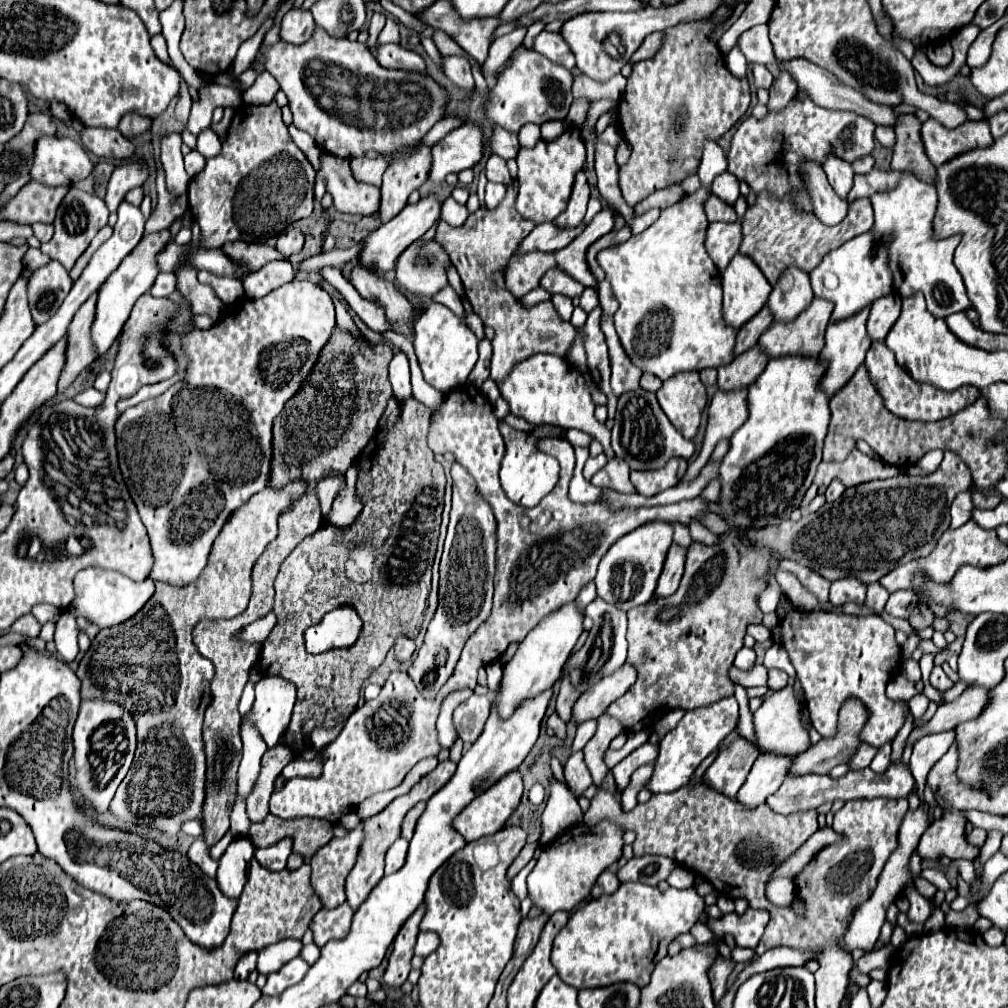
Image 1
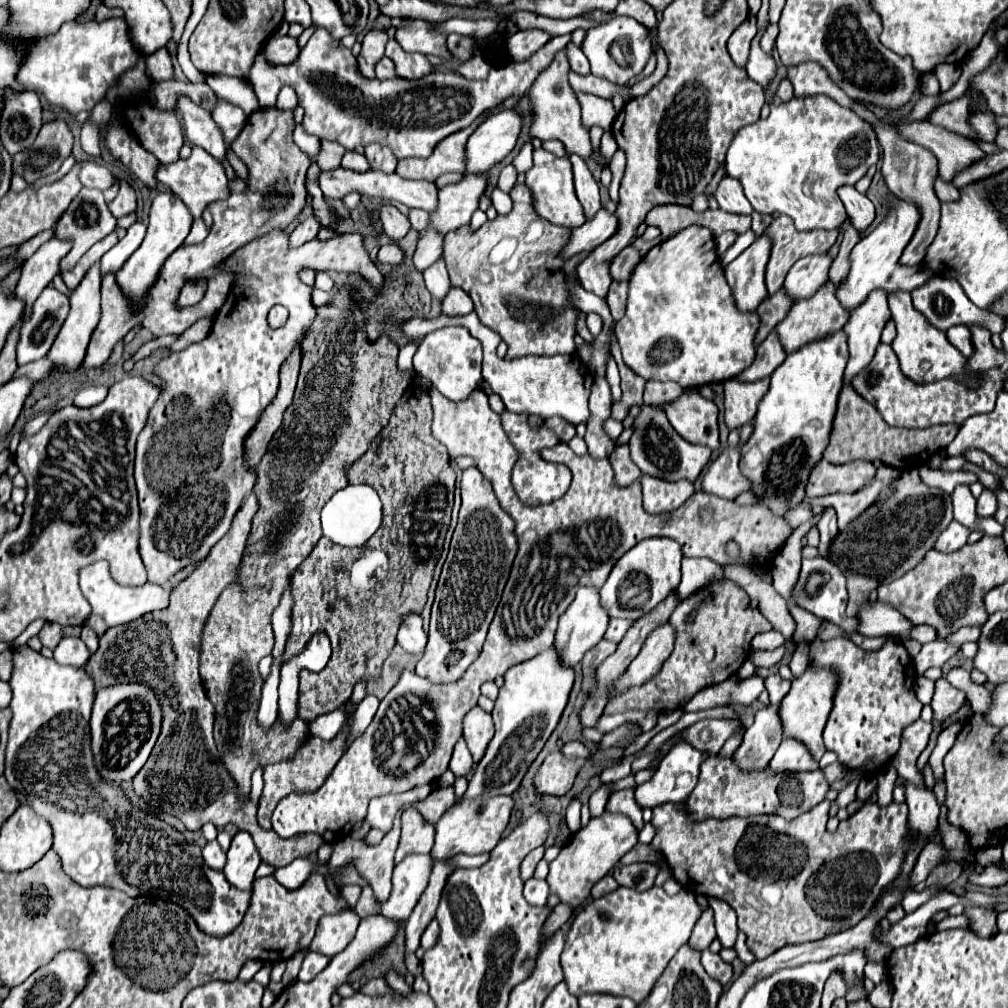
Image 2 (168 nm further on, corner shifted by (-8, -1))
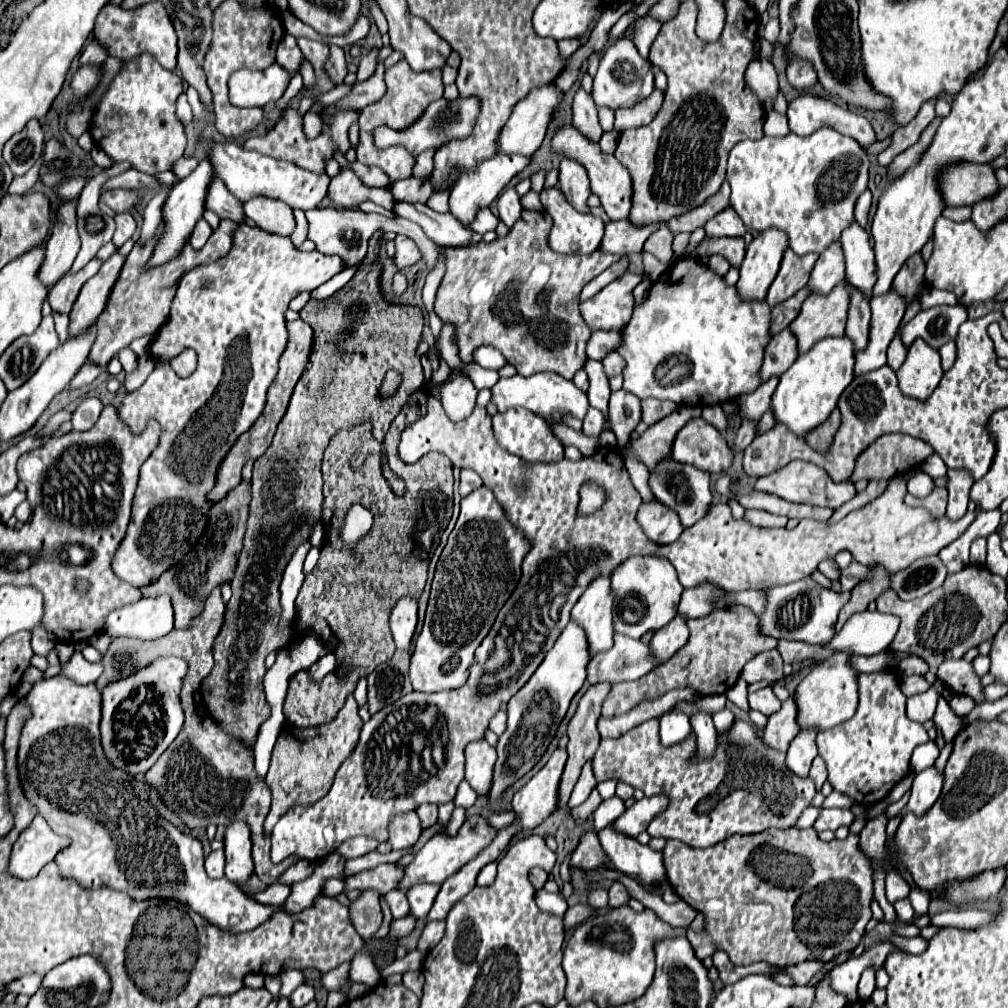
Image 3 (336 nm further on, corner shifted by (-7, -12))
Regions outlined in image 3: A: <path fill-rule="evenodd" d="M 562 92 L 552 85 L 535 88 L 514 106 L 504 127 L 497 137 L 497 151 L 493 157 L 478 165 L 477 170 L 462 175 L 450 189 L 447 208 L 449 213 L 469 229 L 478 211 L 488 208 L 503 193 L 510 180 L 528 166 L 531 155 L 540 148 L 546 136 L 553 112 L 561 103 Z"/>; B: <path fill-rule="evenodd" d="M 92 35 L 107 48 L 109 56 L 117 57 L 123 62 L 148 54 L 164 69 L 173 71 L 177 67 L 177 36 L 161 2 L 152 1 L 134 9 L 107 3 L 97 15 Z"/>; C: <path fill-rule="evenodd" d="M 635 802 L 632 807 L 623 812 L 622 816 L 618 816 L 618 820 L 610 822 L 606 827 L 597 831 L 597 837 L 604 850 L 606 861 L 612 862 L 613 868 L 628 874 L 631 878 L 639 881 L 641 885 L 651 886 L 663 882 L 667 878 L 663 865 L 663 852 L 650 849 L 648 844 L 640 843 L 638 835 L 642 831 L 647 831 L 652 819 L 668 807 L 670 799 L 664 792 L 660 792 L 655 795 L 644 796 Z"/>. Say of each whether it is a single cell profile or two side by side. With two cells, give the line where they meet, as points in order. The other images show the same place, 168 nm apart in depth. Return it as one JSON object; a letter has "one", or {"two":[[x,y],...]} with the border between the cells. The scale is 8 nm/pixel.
{"A":{"two":[[496,154],[520,154],[529,158]]},"B":"one","C":{"two":[[615,822],[614,824],[623,833],[637,838]]}}

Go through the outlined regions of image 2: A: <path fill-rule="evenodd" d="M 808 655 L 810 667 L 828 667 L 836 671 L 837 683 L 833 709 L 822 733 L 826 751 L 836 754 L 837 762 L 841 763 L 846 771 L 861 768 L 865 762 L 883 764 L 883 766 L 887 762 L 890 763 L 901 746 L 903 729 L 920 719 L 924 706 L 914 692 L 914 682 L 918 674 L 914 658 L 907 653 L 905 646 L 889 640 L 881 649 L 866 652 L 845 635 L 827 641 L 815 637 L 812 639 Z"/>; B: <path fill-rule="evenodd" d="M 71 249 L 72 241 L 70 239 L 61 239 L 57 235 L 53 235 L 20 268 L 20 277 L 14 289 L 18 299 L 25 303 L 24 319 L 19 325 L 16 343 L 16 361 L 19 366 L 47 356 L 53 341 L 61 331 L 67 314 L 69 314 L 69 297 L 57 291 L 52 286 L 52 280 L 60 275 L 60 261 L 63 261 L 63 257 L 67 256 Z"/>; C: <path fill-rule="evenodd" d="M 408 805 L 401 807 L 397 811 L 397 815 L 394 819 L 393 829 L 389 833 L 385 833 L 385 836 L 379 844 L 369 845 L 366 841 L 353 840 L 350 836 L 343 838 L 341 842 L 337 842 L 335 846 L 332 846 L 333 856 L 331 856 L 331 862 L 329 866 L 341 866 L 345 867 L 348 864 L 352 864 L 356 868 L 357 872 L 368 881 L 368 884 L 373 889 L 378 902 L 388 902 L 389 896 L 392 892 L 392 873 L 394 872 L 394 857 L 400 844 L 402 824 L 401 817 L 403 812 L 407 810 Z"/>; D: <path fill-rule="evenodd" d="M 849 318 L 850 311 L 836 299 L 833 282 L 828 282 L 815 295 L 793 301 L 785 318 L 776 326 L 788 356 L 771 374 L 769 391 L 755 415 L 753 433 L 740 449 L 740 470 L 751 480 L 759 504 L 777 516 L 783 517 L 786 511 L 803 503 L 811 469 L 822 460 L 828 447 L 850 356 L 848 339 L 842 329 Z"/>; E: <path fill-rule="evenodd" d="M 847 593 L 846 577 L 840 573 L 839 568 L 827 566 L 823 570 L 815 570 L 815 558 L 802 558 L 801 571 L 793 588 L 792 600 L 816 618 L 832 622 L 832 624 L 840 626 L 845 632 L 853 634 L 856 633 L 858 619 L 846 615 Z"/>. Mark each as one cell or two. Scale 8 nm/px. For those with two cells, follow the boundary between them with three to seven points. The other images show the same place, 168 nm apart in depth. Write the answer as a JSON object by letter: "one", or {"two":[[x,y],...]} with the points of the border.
{"A":"one","B":{"two":[[51,285],[47,285],[40,292],[32,304],[30,314],[24,319]]},"C":"one","D":{"two":[[842,329],[838,329],[821,339],[815,339],[788,353]]},"E":"one"}

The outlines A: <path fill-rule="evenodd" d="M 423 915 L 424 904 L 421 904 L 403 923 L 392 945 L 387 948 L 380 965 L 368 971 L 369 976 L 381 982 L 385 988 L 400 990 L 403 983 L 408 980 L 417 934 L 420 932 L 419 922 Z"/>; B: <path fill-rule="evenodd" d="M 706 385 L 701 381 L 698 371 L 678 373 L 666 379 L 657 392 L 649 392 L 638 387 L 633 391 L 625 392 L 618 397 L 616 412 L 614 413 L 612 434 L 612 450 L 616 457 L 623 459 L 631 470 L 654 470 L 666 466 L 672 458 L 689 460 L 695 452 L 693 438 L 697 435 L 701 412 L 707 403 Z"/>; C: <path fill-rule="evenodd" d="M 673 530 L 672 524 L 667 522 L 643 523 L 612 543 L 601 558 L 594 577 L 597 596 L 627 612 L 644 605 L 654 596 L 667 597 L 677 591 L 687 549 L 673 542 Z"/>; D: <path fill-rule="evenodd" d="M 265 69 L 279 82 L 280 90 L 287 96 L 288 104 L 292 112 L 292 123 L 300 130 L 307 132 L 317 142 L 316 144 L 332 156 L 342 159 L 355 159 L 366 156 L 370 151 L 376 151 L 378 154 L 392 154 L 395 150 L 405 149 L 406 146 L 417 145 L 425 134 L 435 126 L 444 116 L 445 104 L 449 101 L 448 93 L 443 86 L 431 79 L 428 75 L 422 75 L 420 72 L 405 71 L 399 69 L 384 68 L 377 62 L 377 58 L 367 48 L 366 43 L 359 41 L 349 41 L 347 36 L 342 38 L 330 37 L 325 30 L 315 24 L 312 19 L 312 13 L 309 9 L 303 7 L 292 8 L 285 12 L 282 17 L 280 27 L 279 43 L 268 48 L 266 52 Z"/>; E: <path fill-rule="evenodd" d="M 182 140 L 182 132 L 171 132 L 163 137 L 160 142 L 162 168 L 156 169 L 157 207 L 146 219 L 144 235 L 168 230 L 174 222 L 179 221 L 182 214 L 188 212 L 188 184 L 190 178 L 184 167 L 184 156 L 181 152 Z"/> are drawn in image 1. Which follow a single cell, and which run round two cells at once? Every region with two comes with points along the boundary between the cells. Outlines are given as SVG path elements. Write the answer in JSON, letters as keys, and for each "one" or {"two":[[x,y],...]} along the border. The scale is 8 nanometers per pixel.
{"A":{"two":[[392,943],[388,955],[388,963],[382,976],[383,983]]},"B":{"two":[[656,392],[658,405],[668,420],[681,434],[691,440]]},"C":{"two":[[673,543],[667,548],[661,572],[654,588],[654,595]]},"D":{"two":[[316,25],[312,34],[304,42],[280,41]]},"E":{"two":[[163,168],[166,189],[173,196],[187,194]]}}

